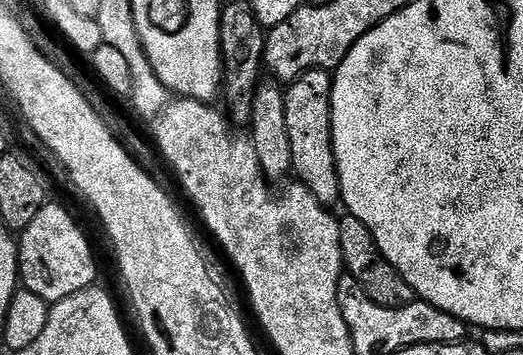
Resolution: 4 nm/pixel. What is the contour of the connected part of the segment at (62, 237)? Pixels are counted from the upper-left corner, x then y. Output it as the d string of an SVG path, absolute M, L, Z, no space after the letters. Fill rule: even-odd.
M49 203L34 215L30 227L18 237L18 277L23 288L55 303L70 295L93 288L96 281L96 257L80 225L60 205Z

